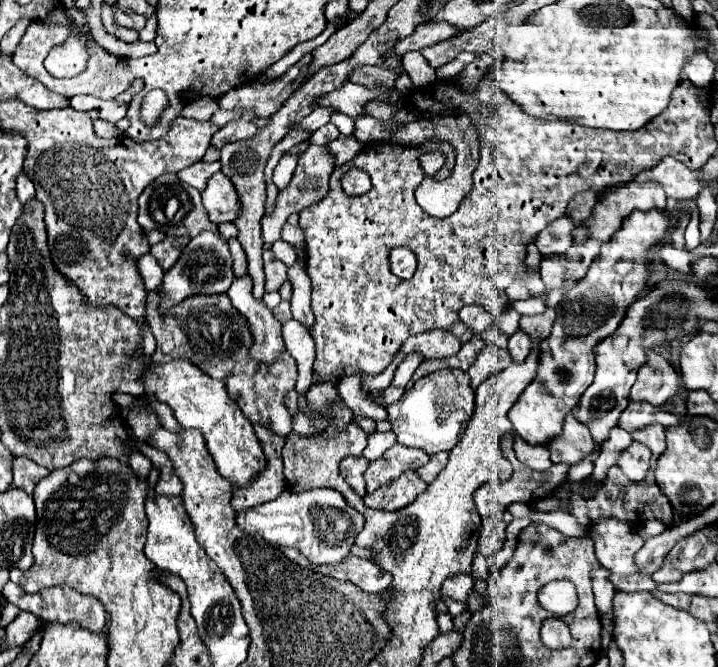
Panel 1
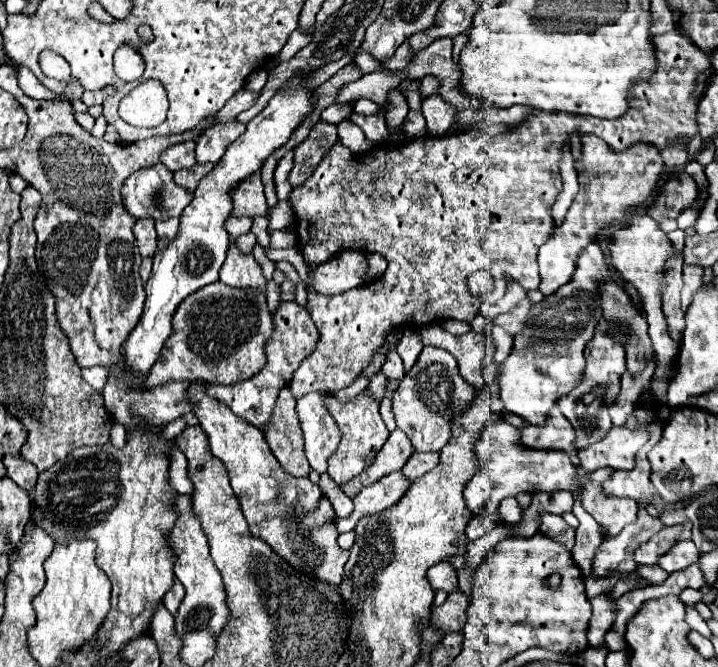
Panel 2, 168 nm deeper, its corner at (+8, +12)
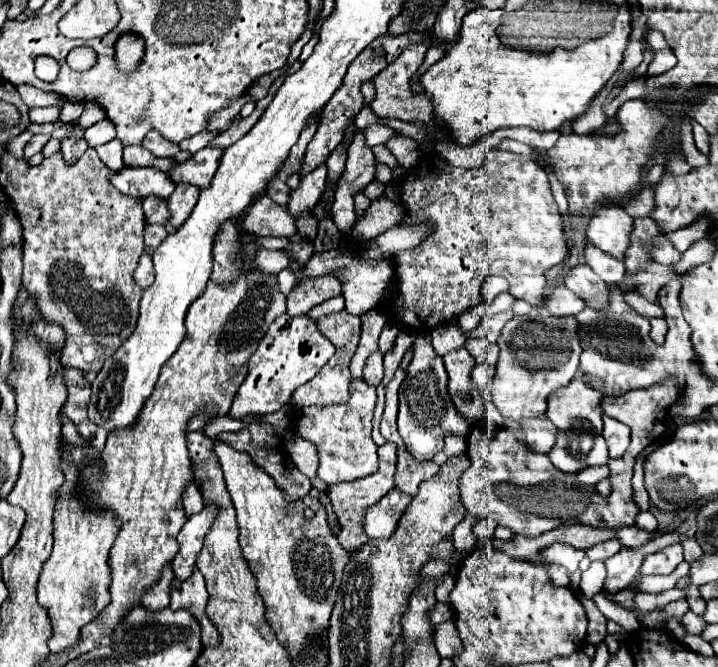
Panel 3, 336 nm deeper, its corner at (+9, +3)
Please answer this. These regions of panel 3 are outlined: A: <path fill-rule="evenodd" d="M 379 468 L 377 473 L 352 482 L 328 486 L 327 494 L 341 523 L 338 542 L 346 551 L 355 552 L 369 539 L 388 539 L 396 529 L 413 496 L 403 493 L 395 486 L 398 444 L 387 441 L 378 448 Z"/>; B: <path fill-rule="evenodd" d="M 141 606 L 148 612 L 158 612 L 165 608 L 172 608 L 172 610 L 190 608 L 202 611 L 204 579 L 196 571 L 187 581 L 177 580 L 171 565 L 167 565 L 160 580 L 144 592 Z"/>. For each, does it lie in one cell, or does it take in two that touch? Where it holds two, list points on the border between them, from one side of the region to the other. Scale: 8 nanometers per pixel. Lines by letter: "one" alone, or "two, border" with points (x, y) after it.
A: two, border (394, 485), (363, 512), (362, 530), (369, 538)
B: two, border (174, 577), (169, 584), (169, 607)

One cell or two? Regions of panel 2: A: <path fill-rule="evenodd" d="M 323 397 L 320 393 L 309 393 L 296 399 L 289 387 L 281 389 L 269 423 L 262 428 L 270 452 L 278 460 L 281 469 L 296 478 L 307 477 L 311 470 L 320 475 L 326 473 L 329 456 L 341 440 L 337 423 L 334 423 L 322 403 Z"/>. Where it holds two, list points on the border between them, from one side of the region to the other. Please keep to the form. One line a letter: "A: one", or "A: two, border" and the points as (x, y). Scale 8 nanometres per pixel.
A: two, border (296, 399), (295, 413), (302, 435), (303, 451), (308, 465), (312, 469)

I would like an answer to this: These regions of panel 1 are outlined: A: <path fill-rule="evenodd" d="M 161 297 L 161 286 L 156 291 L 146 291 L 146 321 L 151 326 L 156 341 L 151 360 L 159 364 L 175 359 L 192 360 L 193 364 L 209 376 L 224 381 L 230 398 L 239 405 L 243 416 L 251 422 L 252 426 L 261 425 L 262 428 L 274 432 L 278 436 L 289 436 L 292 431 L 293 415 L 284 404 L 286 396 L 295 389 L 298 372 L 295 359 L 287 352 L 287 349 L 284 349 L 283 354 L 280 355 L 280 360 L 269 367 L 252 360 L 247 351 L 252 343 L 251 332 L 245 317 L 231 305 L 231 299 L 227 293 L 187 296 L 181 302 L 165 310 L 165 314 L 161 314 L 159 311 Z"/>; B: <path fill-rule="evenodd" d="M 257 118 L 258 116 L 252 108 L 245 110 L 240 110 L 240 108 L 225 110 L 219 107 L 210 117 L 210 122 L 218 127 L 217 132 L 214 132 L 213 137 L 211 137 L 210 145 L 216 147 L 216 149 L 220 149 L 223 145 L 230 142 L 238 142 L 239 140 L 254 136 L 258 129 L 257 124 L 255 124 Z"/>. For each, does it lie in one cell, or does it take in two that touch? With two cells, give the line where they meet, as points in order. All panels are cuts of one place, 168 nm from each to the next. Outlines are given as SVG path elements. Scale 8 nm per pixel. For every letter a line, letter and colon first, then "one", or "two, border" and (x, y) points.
A: one
B: two, border (243, 110), (238, 117), (227, 121), (218, 128)

